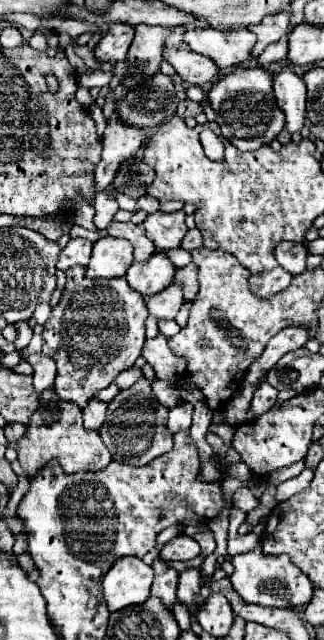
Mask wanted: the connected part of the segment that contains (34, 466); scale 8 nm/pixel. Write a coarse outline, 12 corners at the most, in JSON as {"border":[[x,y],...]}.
{"border":[[39,396],[19,462],[31,480],[51,460],[65,474],[105,470],[112,461],[81,410]]}

